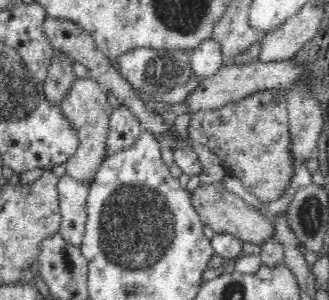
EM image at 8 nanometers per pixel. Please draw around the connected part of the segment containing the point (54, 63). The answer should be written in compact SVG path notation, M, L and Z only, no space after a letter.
M55 56L46 68L43 82L44 96L49 106L60 106L76 77L73 73L73 60Z

